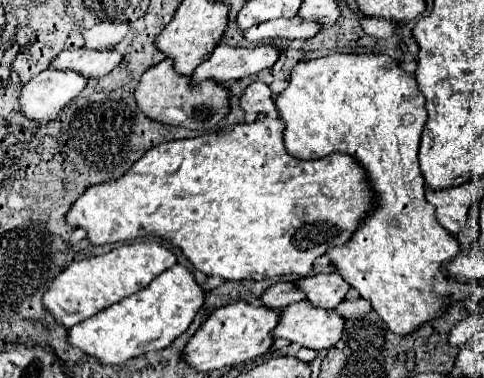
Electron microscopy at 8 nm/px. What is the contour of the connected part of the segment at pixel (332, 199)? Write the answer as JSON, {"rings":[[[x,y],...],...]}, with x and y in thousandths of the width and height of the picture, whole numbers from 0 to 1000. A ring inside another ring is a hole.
{"rings":[[[552,310],[543,320],[527,320],[527,325],[502,325],[502,331],[465,331],[461,341],[436,347],[428,357],[415,362],[399,362],[399,368],[366,368],[366,373],[345,373],[333,378],[324,389],[312,389],[308,399],[300,399],[300,410],[291,421],[283,421],[283,431],[275,431],[275,442],[267,442],[267,452],[258,463],[250,463],[250,474],[229,474],[225,484],[200,484],[192,495],[180,495],[176,511],[147,542],[147,553],[138,558],[138,590],[147,601],[167,601],[180,611],[180,638],[188,648],[221,648],[221,643],[246,643],[246,638],[279,638],[287,627],[295,632],[312,632],[324,627],[333,638],[353,643],[357,653],[370,653],[378,664],[378,675],[424,728],[432,733],[457,733],[465,743],[502,743],[502,738],[527,738],[539,743],[548,733],[589,733],[589,728],[610,728],[610,733],[634,733],[643,722],[647,690],[667,675],[680,653],[692,648],[709,648],[717,643],[733,616],[742,585],[758,569],[762,548],[771,548],[771,516],[758,500],[754,484],[754,452],[750,442],[738,437],[738,426],[713,405],[684,405],[667,421],[655,426],[614,426],[605,421],[585,384],[585,325],[572,310]]]}

